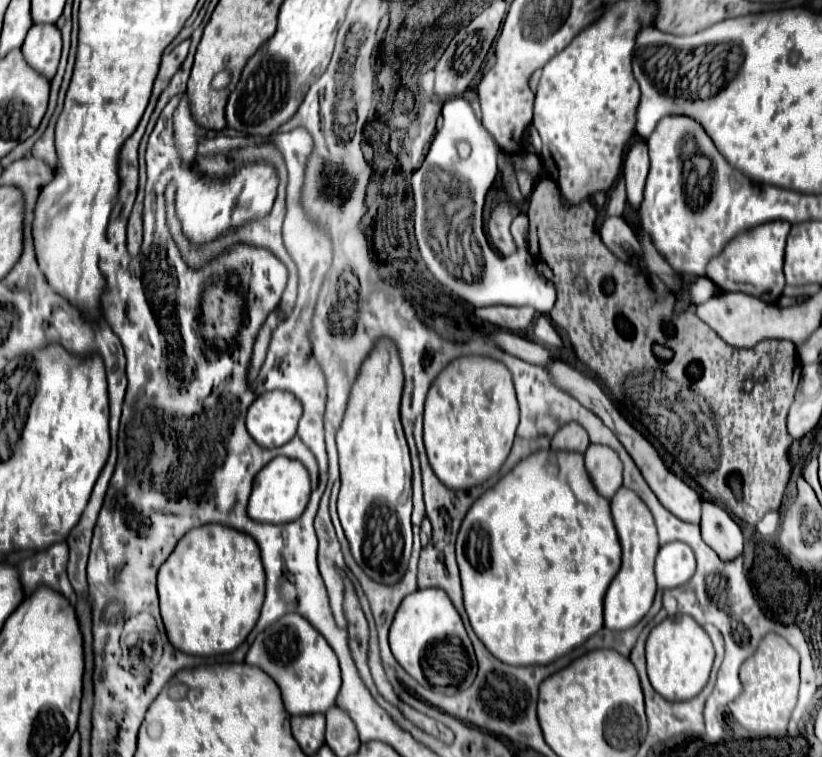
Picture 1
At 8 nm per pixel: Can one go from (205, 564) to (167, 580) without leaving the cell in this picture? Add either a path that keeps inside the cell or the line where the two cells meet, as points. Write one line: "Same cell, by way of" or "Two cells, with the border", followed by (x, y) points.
Same cell, by way of (177, 575), (172, 582)

